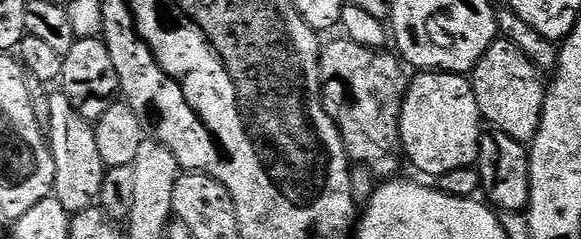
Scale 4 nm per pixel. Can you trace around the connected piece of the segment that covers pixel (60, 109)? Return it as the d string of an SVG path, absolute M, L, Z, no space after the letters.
M56 91L51 96L51 122L46 136L54 159L52 191L58 203L66 207L69 215L75 215L93 208L99 202L106 166L102 155L98 152L98 139L93 122L82 119L82 115L74 111L74 103L66 99L64 92Z

